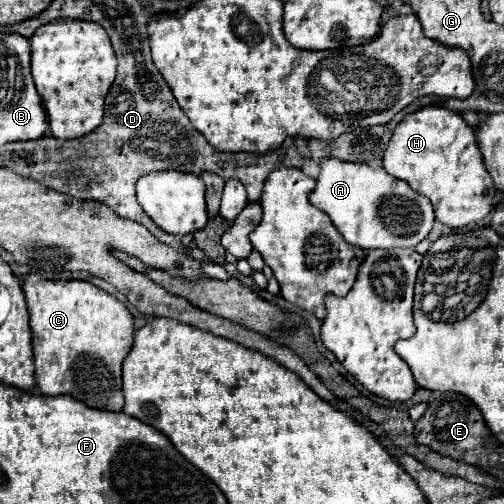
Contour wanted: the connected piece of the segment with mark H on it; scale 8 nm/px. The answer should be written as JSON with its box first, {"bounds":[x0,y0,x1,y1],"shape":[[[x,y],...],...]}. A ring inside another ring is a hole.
{"bounds":[382,107,496,229],"shape":[[[424,107],[416,113],[406,115],[404,121],[396,127],[396,131],[384,151],[382,167],[392,177],[406,181],[416,193],[422,193],[424,197],[428,197],[434,205],[436,219],[452,229],[460,229],[460,227],[466,227],[470,223],[484,219],[494,207],[496,187],[484,165],[476,135],[474,135],[472,127],[462,119],[460,113],[448,111],[446,107]]]}

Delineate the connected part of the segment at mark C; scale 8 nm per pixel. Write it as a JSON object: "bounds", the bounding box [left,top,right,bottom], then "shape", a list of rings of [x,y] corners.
{"bounds":[24,273,134,411],"shape":[[[32,273],[24,277],[24,295],[30,311],[30,327],[34,335],[34,361],[36,361],[36,385],[42,395],[58,397],[70,395],[88,407],[104,411],[122,411],[122,363],[132,349],[134,341],[134,317],[122,301],[94,287],[88,281],[48,281]]]}

